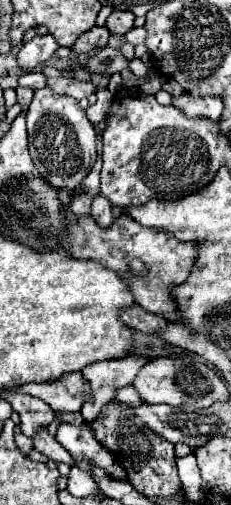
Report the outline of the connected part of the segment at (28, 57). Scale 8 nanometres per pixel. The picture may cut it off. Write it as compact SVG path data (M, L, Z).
M51 34L45 36L35 36L33 40L25 42L23 48L19 50L19 66L29 72L41 68L49 58L53 58L59 50L57 40Z

